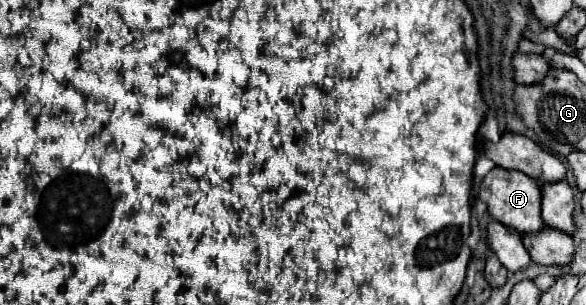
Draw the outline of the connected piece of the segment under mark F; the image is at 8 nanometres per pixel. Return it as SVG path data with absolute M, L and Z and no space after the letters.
M495 167L481 183L479 199L489 205L489 215L499 223L519 231L519 233L539 233L545 229L545 221L541 217L541 187L537 181L521 175L521 171L507 171Z

